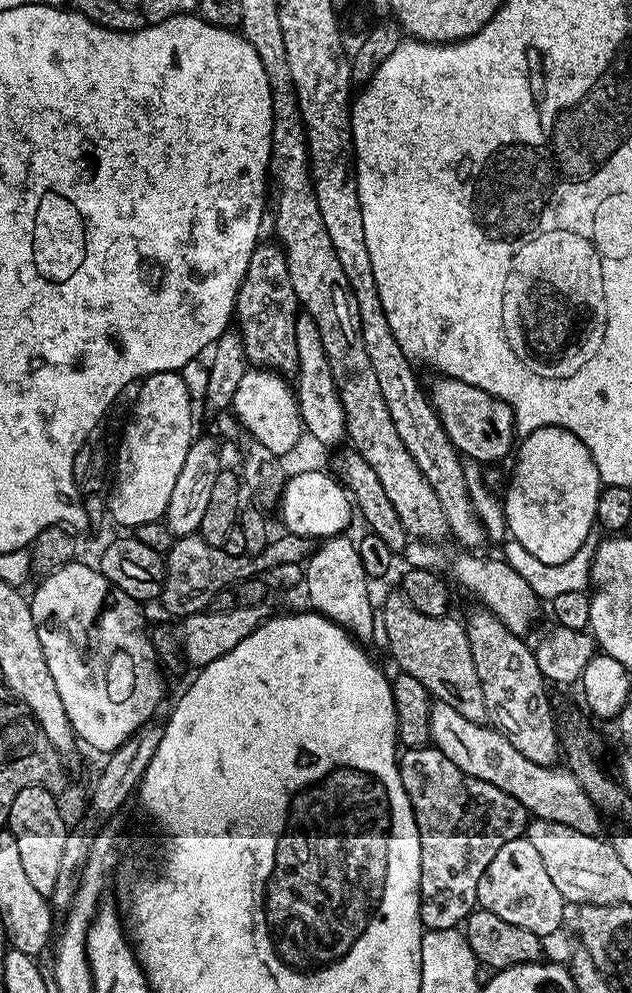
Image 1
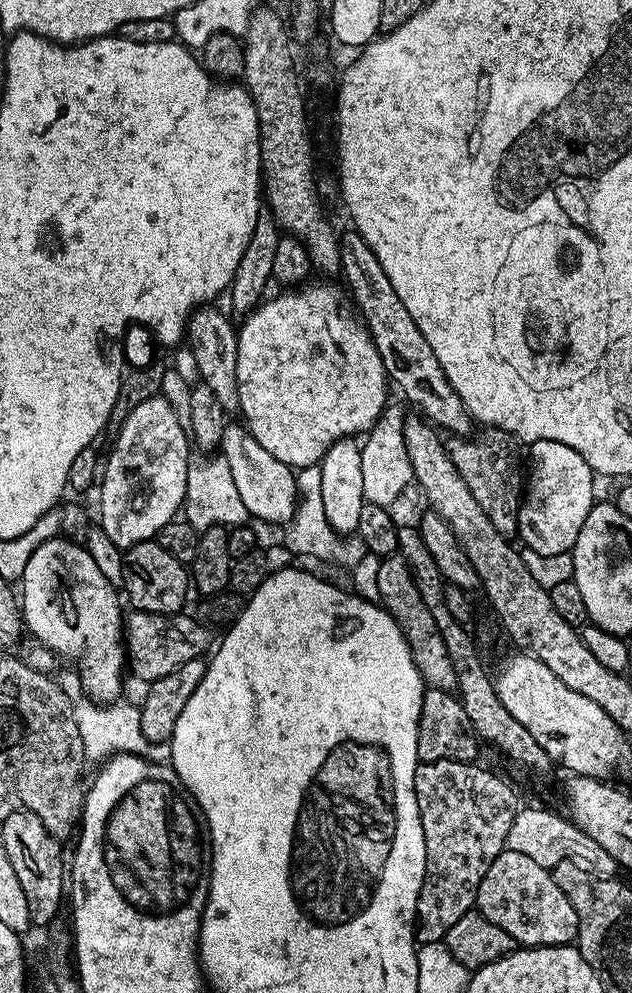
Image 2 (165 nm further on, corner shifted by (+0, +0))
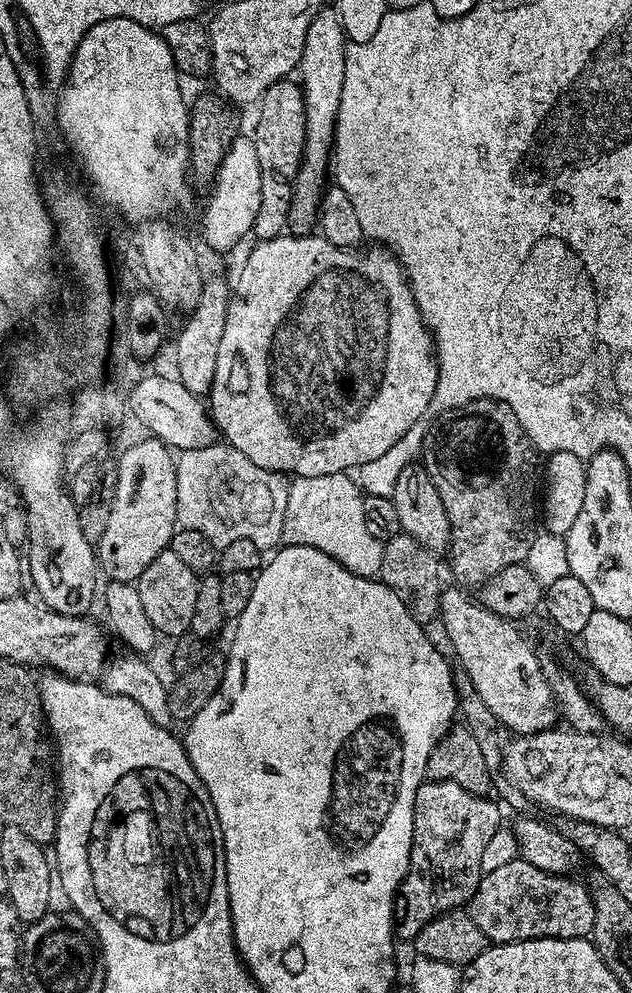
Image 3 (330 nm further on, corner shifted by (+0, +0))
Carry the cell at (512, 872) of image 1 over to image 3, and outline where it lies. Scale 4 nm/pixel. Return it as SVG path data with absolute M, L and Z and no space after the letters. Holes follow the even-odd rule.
M519 858L481 875L480 885L466 905L474 926L492 944L516 940L578 940L592 935L594 902L589 885L579 884L571 875L552 876Z

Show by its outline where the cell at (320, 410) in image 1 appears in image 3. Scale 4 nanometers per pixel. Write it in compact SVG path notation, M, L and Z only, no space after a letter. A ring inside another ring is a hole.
M322 7L310 22L306 31L305 45L298 67L300 88L304 92L306 106L306 136L304 153L294 183L294 203L288 210L288 223L293 229L308 234L317 227L320 211L320 195L324 192L326 181L330 176L332 143L336 133L336 107L342 96L344 81L344 49L346 37L340 21L340 14L335 7Z

